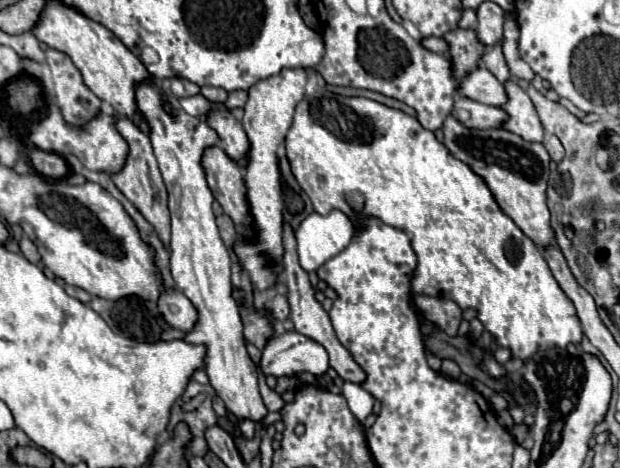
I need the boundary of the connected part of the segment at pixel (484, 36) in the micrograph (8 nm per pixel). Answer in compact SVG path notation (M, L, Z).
M481 3L479 13L477 13L477 37L483 45L493 45L503 37L503 23L505 23L505 13L499 5L495 3Z

